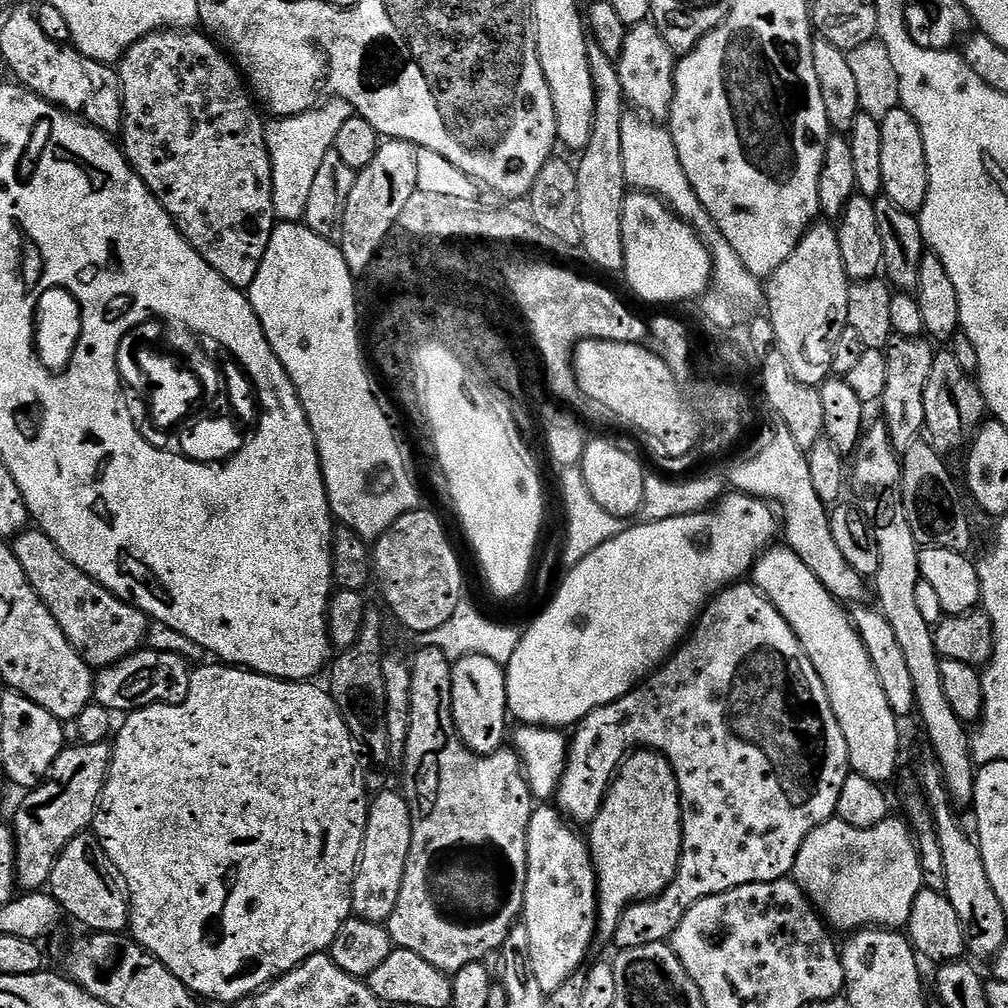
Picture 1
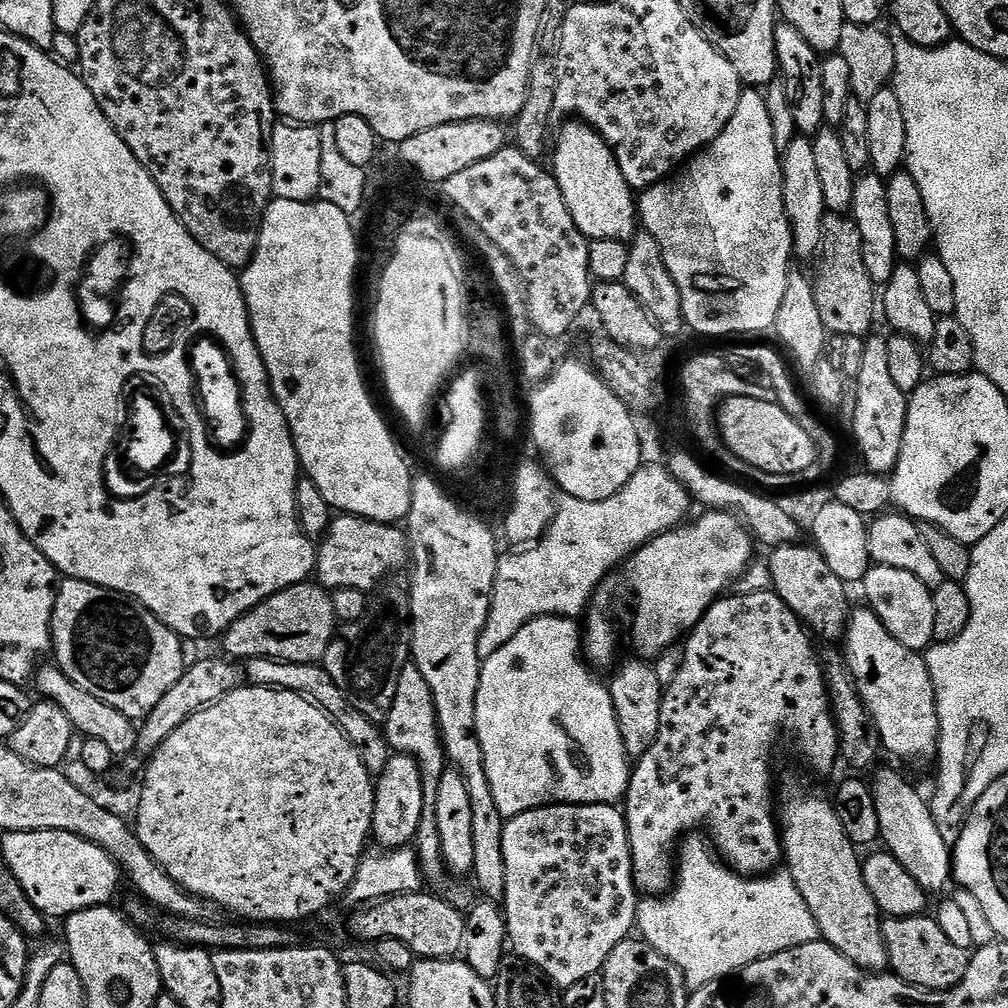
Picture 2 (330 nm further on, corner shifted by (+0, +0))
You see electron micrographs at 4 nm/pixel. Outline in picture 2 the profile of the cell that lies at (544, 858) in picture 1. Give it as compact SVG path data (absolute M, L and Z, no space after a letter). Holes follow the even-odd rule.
M547 804L544 808L526 810L522 814L511 817L505 823L502 834L502 854L506 854L506 890L502 901L502 911L508 927L508 944L515 955L522 957L523 960L534 965L539 972L544 973L557 989L569 988L574 986L574 982L582 982L582 978L597 975L603 969L606 958L610 958L610 950L614 950L618 942L627 940L633 935L637 927L638 893L632 873L628 824L619 807L611 804Z

